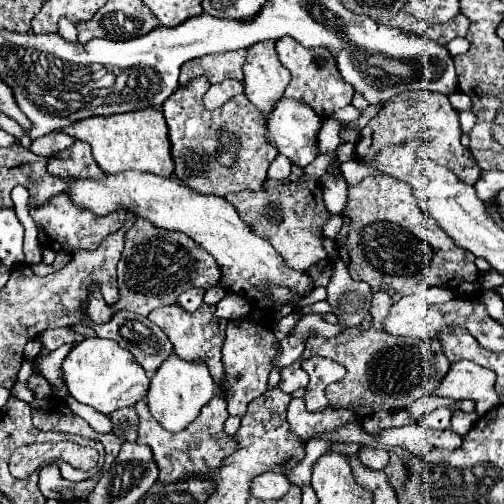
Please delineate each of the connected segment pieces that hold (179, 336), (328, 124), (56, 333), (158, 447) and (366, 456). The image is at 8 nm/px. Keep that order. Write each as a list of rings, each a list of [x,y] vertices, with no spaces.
[[[170,305],[170,307],[158,307],[154,309],[148,319],[152,323],[156,323],[172,341],[174,345],[174,353],[184,359],[184,361],[202,361],[208,365],[214,383],[218,385],[220,391],[224,391],[224,377],[226,371],[222,367],[222,341],[224,341],[224,321],[216,319],[214,315],[214,307],[212,305],[200,305],[196,309],[196,313],[184,313],[184,309],[180,305]]]
[[[328,117],[322,121],[322,129],[318,131],[318,151],[320,153],[328,153],[334,151],[340,145],[340,129],[342,129],[342,121]]]
[[[46,329],[40,333],[40,341],[48,351],[58,349],[64,343],[74,343],[74,341],[82,341],[84,337],[74,333],[72,329]]]
[[[214,395],[212,401],[208,401],[206,407],[202,407],[200,415],[182,433],[166,433],[166,429],[162,429],[160,423],[154,421],[154,417],[150,417],[150,411],[144,399],[136,403],[136,411],[140,415],[138,443],[144,443],[152,449],[154,461],[160,469],[158,481],[164,485],[186,481],[186,479],[206,479],[208,473],[220,469],[224,459],[236,451],[232,437],[224,431],[224,421],[228,413],[226,413],[226,399],[222,395]]]
[[[364,447],[358,453],[358,457],[364,463],[364,467],[376,469],[376,471],[382,471],[388,465],[388,461],[390,461],[388,451],[386,449],[380,449],[380,447]]]

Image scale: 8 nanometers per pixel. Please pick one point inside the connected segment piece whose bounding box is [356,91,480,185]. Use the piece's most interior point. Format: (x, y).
(428, 117)

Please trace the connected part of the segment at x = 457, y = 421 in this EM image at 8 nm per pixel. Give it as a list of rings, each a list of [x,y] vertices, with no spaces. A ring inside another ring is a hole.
[[[456,409],[454,411],[454,417],[452,417],[452,429],[456,431],[456,433],[460,433],[460,435],[466,435],[470,429],[472,429],[472,425],[478,421],[478,413],[476,411],[472,411],[472,413],[464,413],[464,411],[460,411],[460,409]]]

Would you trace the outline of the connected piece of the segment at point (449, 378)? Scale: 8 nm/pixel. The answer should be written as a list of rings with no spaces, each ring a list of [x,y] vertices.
[[[456,361],[434,393],[438,397],[450,397],[456,401],[472,399],[476,401],[476,411],[484,415],[500,403],[500,397],[494,391],[494,383],[496,373],[492,369],[480,367],[474,361]]]

